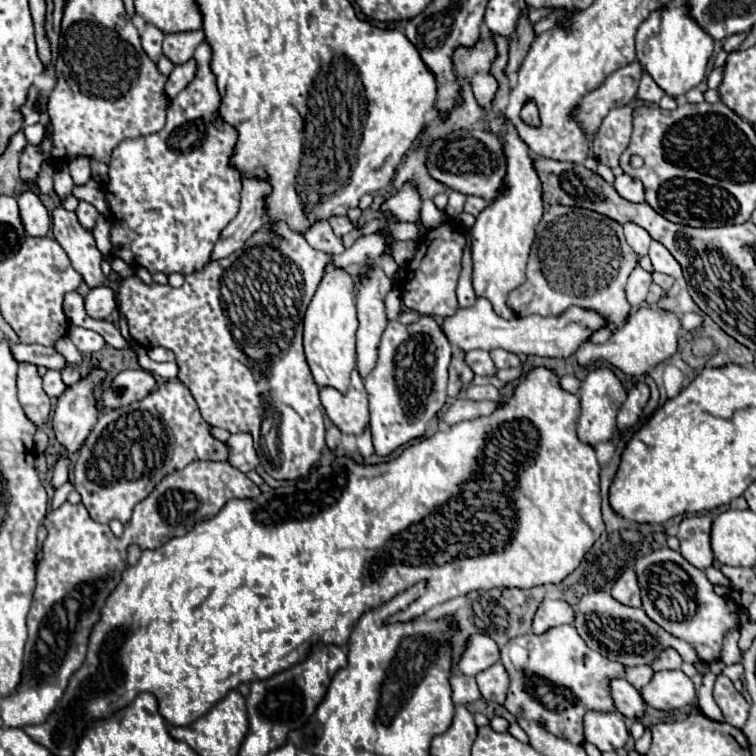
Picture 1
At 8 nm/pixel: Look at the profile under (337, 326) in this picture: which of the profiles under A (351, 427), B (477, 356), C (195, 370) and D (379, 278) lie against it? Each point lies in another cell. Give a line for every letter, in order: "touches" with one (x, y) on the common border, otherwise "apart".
A: touches (338, 390)
B: apart
C: touches (303, 319)
D: touches (357, 322)

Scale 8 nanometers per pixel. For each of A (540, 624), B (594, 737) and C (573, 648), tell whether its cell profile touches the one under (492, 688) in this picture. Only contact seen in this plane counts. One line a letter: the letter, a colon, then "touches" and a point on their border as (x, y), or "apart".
A: apart
B: apart
C: touches (509, 680)

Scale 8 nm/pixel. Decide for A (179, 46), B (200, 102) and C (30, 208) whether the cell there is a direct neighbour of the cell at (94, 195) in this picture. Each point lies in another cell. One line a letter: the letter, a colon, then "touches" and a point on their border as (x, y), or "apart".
A: apart
B: touches (107, 201)
C: apart

